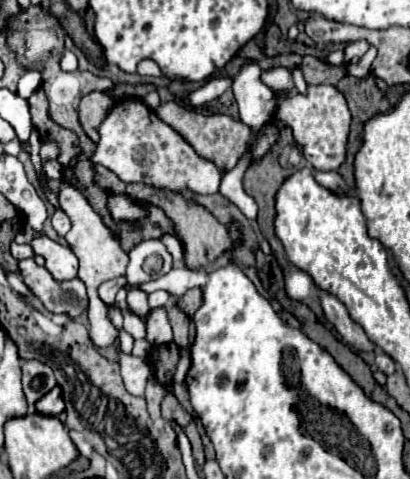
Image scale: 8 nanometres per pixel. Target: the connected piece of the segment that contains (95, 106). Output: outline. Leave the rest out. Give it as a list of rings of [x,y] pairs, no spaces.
[[[100,91],[90,93],[82,99],[80,123],[92,141],[98,141],[98,125],[102,123],[102,117],[106,117],[106,109],[110,109],[110,105],[114,105],[110,95]]]

